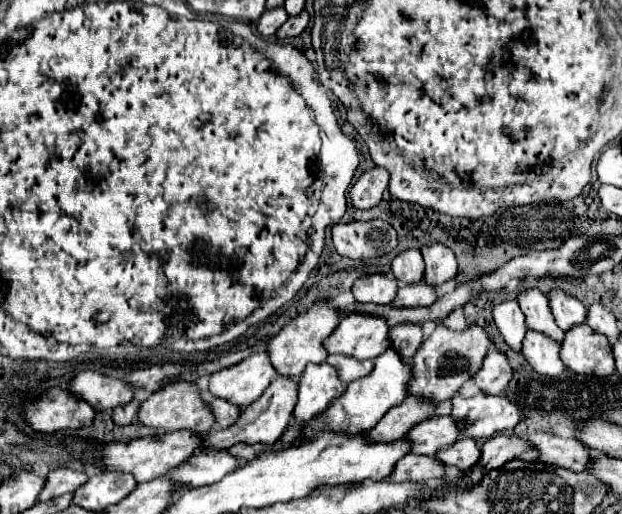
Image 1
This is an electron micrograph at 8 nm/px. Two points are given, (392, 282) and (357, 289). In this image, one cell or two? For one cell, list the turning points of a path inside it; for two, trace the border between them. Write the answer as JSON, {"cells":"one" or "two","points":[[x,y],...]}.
{"cells":"one","points":[[375,289]]}

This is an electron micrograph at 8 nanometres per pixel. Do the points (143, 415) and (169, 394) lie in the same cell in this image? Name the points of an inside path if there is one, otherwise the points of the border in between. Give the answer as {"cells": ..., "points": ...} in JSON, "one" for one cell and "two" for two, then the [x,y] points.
{"cells":"one","points":[[155,401]]}

